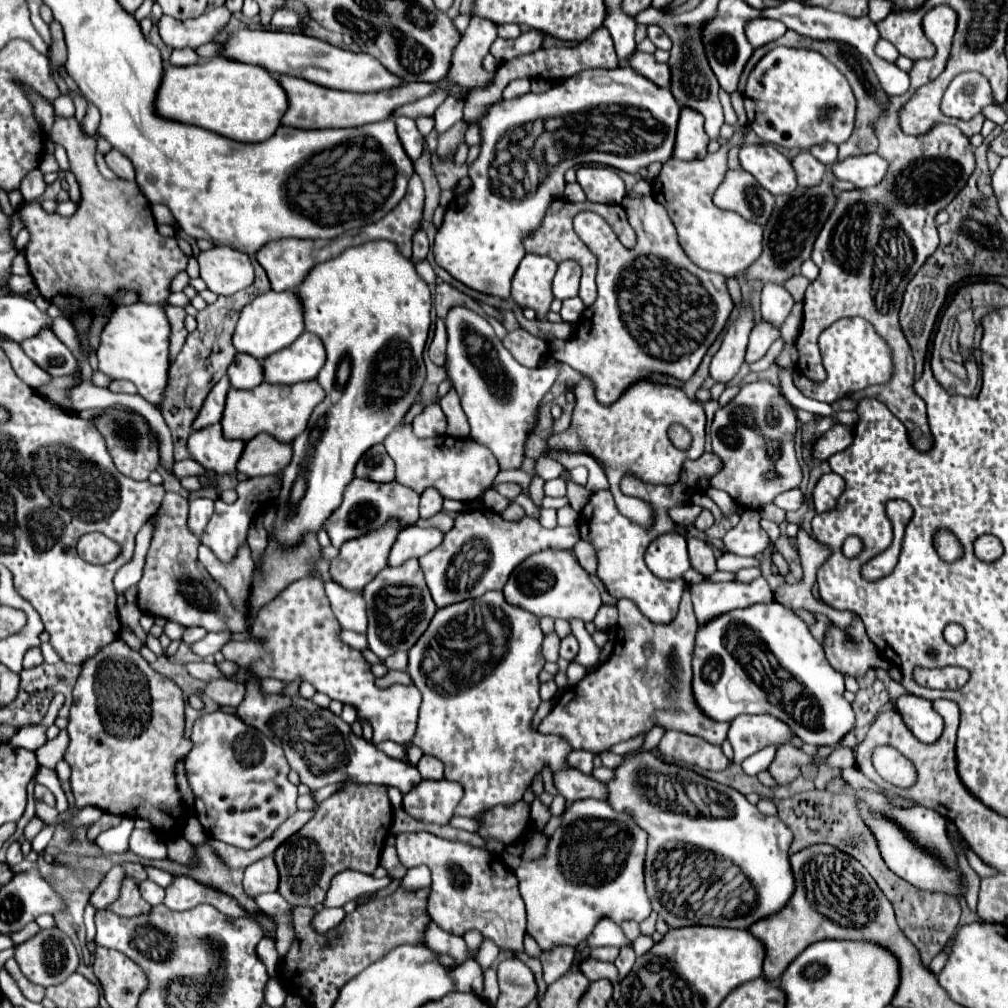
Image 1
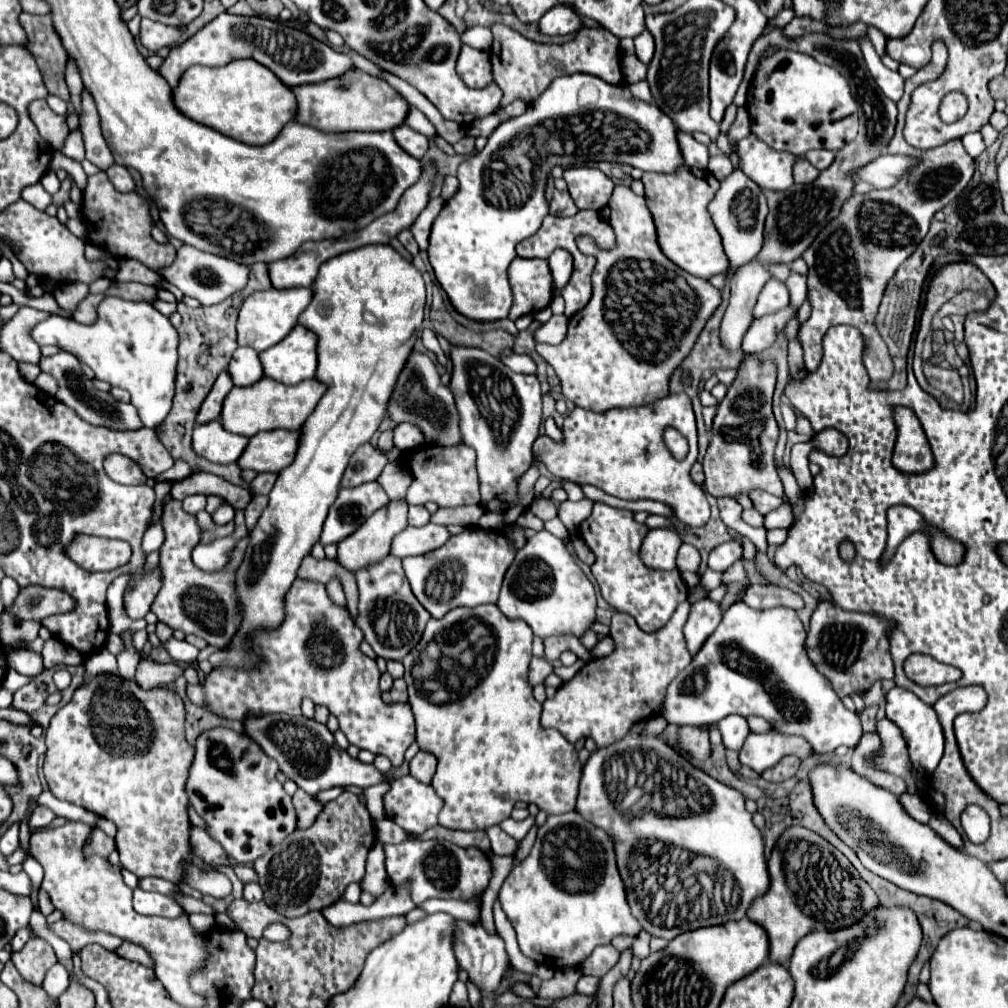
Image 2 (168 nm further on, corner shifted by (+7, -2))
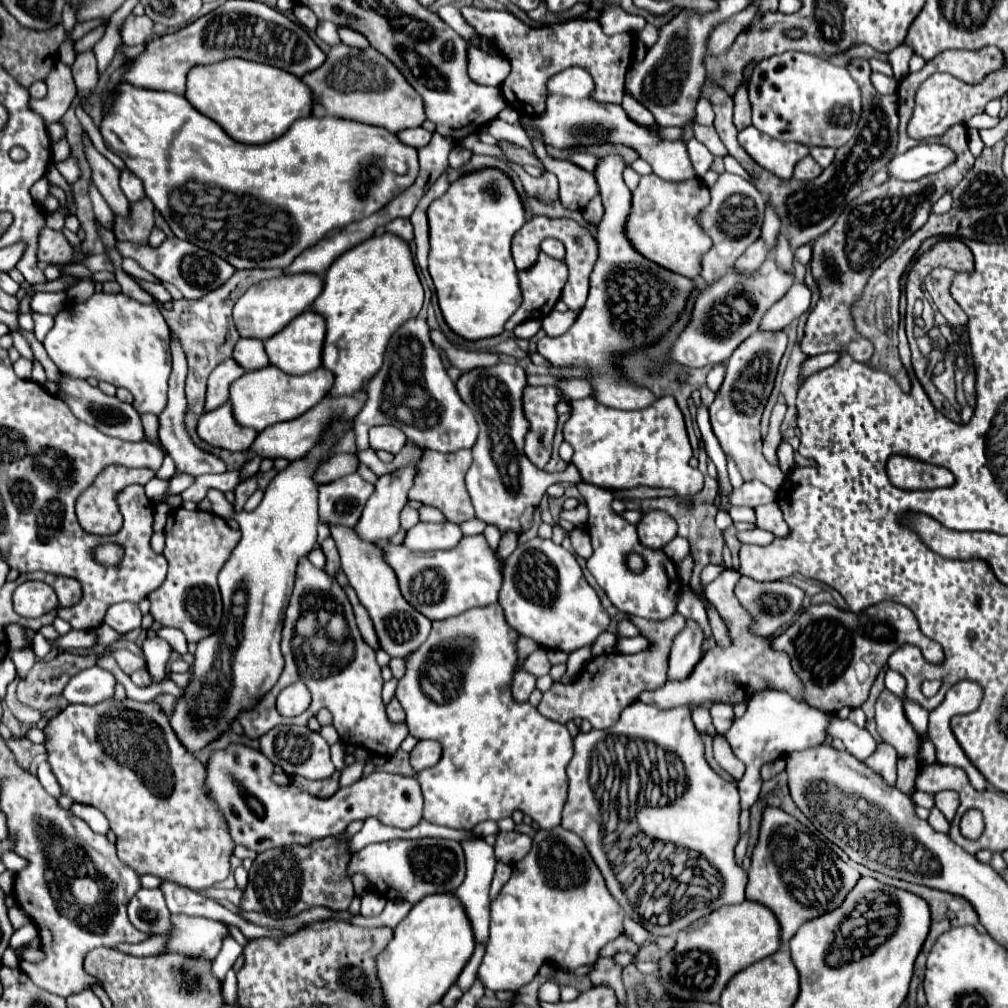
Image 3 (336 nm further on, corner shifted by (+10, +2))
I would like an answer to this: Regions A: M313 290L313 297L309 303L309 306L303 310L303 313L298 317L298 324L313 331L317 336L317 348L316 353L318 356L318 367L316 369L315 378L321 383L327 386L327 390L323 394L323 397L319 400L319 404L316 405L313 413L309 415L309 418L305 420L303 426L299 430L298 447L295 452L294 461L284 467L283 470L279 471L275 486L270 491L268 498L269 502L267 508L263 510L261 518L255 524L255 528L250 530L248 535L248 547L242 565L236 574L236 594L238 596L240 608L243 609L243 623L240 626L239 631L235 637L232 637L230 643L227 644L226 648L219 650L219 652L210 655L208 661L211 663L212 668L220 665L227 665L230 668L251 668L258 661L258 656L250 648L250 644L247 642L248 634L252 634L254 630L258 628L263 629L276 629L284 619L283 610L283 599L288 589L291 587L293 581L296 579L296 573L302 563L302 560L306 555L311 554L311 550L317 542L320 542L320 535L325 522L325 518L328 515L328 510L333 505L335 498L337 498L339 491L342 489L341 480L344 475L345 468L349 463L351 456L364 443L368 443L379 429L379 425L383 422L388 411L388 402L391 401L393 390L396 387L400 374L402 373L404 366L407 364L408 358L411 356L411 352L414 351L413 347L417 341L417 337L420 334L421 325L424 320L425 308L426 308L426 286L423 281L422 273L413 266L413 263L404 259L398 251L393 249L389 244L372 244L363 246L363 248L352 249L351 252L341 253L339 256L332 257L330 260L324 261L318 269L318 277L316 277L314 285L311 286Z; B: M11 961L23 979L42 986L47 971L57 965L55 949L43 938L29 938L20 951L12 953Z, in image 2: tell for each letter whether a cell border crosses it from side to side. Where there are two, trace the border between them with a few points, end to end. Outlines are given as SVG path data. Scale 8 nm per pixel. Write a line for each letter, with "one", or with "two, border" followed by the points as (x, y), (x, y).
A: one
B: one

